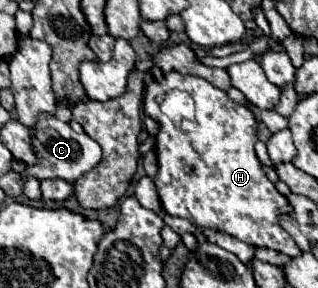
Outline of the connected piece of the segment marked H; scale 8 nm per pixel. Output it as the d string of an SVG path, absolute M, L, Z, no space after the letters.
M168 72L162 80L150 78L146 82L144 112L160 124L154 148L158 156L158 174L154 180L160 196L160 208L166 214L188 218L196 226L230 234L256 248L270 248L292 258L302 254L294 238L282 228L282 224L278 224L278 216L292 212L292 206L262 170L254 150L258 140L258 118L250 108L232 102L224 90L198 76Z

